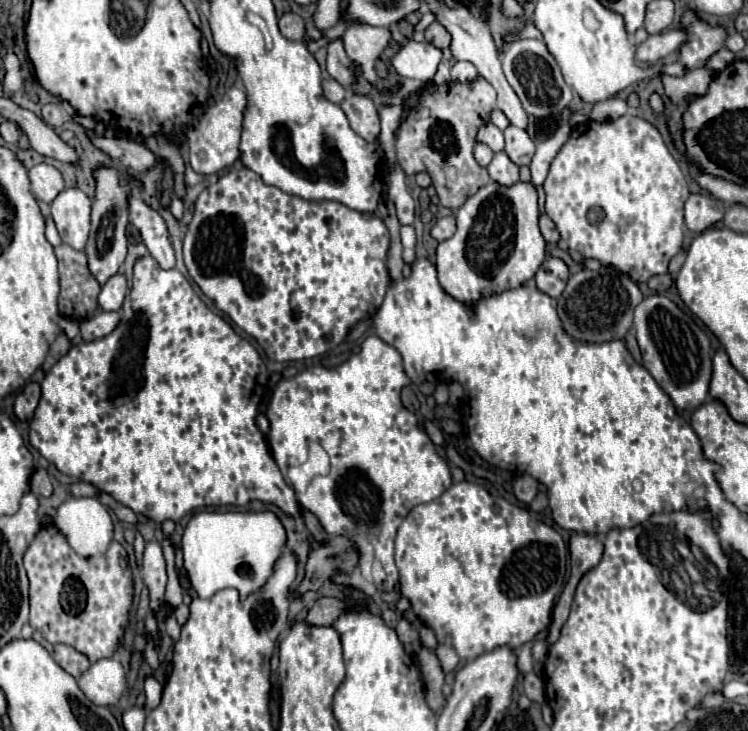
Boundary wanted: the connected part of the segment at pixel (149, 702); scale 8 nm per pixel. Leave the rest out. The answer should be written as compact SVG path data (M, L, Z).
M146 678L144 682L144 694L146 694L146 710L154 710L160 704L163 686L154 678Z

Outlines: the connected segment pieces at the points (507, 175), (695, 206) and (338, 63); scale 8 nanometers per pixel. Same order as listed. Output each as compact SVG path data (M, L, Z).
M504 150L494 154L494 160L488 166L488 174L492 180L496 180L504 186L518 182L518 166L508 158L508 154Z
M690 194L684 204L686 226L700 234L724 218L724 202L704 194Z
M334 38L330 44L328 44L328 74L340 82L344 88L352 82L352 70L350 70L350 58L346 56L344 52L344 44L342 44L342 38Z

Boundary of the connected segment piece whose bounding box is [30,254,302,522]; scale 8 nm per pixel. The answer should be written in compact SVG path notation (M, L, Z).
M146 254L146 256L140 256L134 264L132 288L120 308L120 324L116 326L116 330L100 340L74 344L72 350L68 350L68 354L62 356L50 368L46 378L42 380L42 398L36 408L34 418L30 422L30 444L46 460L50 460L62 474L96 486L100 492L110 494L120 504L132 508L136 514L144 514L144 516L152 518L154 522L164 522L164 520L178 522L182 516L190 514L196 508L246 506L252 500L260 500L264 504L274 504L286 516L302 516L300 502L298 502L294 490L284 482L282 472L278 470L278 466L272 458L272 452L268 448L266 436L256 426L258 406L264 400L266 390L268 390L268 372L266 372L266 366L264 366L258 350L248 340L238 336L228 322L224 322L220 316L210 312L206 308L206 304L196 296L190 282L176 268L163 270L150 254Z

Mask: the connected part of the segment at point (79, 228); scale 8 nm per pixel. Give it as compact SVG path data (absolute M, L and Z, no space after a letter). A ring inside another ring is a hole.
M66 188L52 202L52 218L60 238L74 250L84 250L88 240L90 206L90 198L80 188Z

